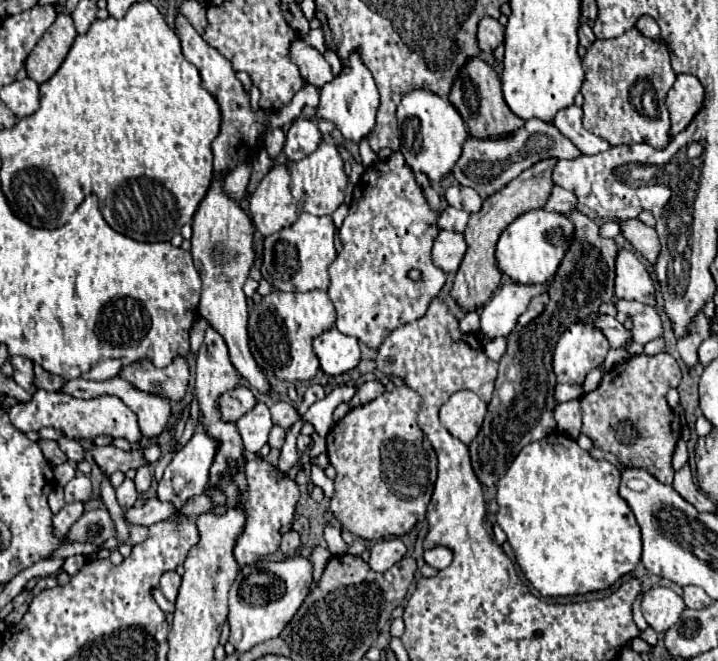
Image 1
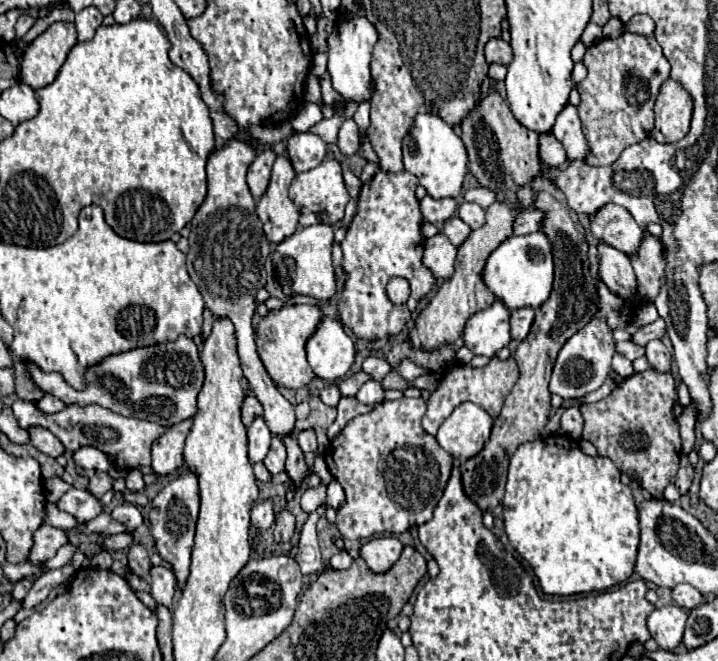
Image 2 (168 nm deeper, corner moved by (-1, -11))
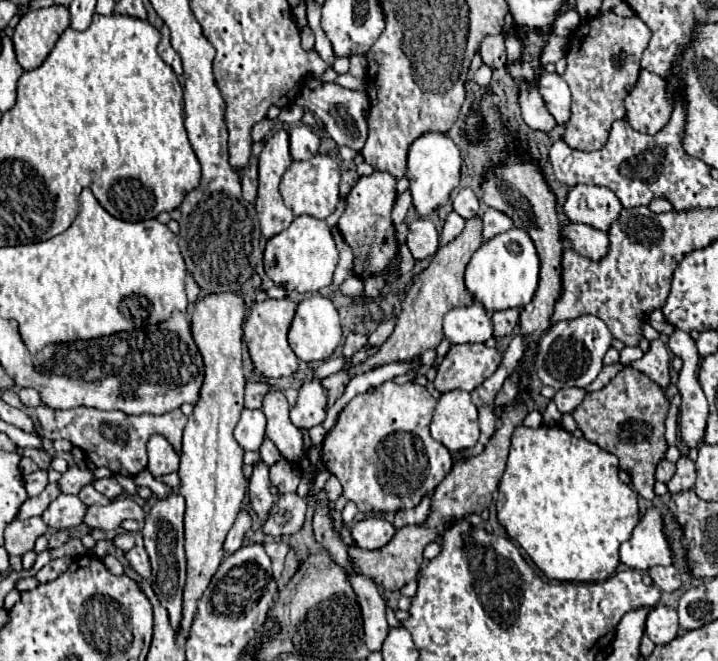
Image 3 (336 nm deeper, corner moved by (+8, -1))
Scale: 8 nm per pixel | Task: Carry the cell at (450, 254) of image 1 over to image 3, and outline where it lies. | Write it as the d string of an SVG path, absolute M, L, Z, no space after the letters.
M419 218L411 222L407 230L407 246L415 260L433 256L439 248L439 234L435 230L435 224L429 218Z

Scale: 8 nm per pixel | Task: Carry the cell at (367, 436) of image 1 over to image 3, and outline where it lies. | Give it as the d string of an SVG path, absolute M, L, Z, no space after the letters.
M387 380L377 386L373 394L355 396L339 414L333 432L329 432L323 440L323 464L343 486L343 496L357 504L357 508L365 514L377 512L397 512L403 508L417 506L423 496L433 494L435 486L449 474L453 460L449 450L431 438L429 424L435 410L435 398L429 394L425 386L407 382L395 384Z

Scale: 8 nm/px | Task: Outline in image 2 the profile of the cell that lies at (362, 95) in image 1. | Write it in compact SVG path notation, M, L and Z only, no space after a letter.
M356 14L354 20L338 20L338 26L334 26L332 34L328 36L328 72L332 78L334 90L342 96L336 104L334 110L342 112L350 102L366 102L372 96L372 78L370 78L370 56L372 48L376 44L376 28L368 24L364 14Z

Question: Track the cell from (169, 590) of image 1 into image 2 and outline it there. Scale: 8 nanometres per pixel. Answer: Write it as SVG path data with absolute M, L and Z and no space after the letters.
M152 566L150 570L150 582L152 582L152 598L166 606L168 610L172 608L174 600L176 600L176 594L178 594L178 582L176 582L176 576L162 568L162 566Z

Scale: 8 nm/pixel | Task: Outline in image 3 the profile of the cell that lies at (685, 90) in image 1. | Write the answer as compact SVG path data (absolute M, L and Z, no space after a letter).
M647 70L639 72L637 84L625 96L625 120L645 134L657 134L671 118L673 98L665 88L665 80Z

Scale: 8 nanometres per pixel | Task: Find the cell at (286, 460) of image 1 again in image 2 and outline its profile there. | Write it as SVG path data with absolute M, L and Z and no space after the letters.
M266 498L258 506L254 506L252 508L252 526L266 530L274 522L274 514L276 514L274 506L276 506L274 498Z

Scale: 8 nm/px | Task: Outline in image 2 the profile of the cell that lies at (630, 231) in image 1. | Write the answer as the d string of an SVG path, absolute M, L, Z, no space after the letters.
M606 204L590 220L592 220L592 234L598 240L616 250L622 250L628 256L638 252L644 238L644 230L632 220L626 208Z

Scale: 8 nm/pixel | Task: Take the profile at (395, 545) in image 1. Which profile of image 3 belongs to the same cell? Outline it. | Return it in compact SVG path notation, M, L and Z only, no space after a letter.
M369 516L365 520L359 520L353 528L351 534L357 542L359 548L365 550L377 550L381 546L385 546L393 534L395 534L395 526L391 522L387 522L385 518L379 516Z

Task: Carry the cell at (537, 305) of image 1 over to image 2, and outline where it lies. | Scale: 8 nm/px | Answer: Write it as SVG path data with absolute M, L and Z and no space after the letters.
M518 308L518 310L512 310L512 320L510 320L510 334L514 340L524 340L526 334L530 332L530 326L534 322L534 314L536 314L536 308Z

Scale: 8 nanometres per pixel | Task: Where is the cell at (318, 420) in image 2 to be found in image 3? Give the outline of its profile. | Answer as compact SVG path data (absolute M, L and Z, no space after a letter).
M477 216L477 218L467 220L465 230L453 242L449 242L447 246L437 250L431 264L419 274L419 278L413 282L411 290L407 292L407 296L403 300L403 310L397 316L397 326L395 326L393 334L387 338L387 342L381 346L381 350L375 356L367 358L363 364L351 366L349 370L341 370L337 374L323 378L323 386L329 392L329 404L333 404L337 398L341 398L341 394L345 392L345 386L349 384L349 380L353 376L369 372L369 370L383 366L383 364L419 358L425 350L439 346L439 342L443 340L443 332L441 332L443 316L455 306L473 304L473 296L467 292L467 288L463 284L463 272L465 272L465 266L471 260L473 252L481 246L481 242L483 242L481 240L481 218Z

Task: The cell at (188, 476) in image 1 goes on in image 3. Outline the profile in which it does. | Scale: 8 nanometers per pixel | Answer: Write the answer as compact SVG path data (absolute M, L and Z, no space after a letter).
M171 494L165 500L157 500L147 514L145 526L141 530L145 538L145 550L151 560L151 586L161 606L167 608L171 628L179 638L179 622L181 622L181 606L183 606L183 586L185 586L185 550L183 550L183 512L185 502L183 496Z

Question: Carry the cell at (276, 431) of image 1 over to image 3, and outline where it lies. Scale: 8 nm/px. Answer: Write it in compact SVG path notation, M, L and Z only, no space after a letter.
M265 438L265 440L263 440L263 446L261 446L259 454L261 454L261 460L263 460L263 462L267 462L267 466L273 466L273 464L281 458L281 454L279 454L277 446L275 446L269 438Z

